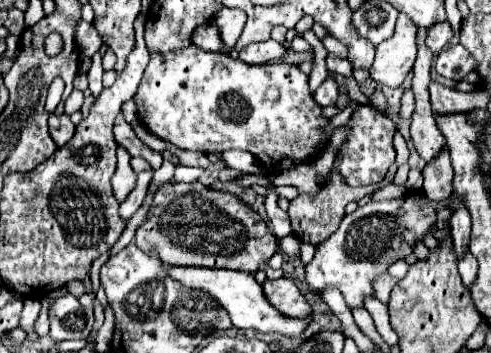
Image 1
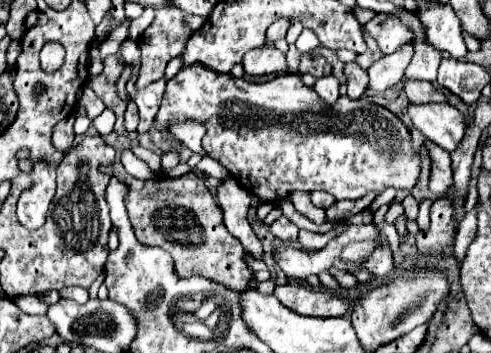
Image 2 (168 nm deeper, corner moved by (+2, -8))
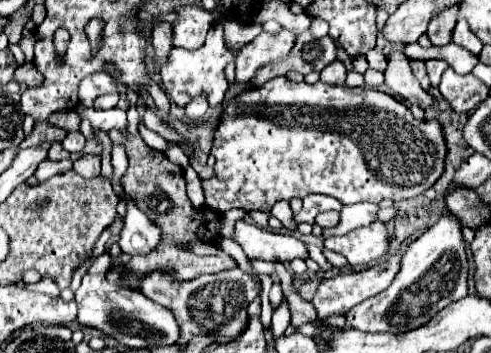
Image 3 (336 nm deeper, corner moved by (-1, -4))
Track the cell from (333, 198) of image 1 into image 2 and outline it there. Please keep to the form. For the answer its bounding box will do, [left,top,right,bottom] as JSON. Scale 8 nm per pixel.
[327,192,379,220]

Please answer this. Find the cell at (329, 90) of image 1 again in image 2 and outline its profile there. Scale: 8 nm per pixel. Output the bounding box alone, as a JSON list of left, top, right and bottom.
[313,76,339,106]

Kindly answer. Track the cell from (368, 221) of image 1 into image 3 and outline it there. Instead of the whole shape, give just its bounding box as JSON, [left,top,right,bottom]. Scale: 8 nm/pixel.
[232,222,308,262]

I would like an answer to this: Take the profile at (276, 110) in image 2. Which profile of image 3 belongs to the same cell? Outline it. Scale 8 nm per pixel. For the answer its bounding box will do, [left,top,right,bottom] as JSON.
[202,76,448,212]

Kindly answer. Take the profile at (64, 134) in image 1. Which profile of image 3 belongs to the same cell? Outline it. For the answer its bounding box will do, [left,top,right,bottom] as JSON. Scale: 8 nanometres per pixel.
[62,132,86,152]

